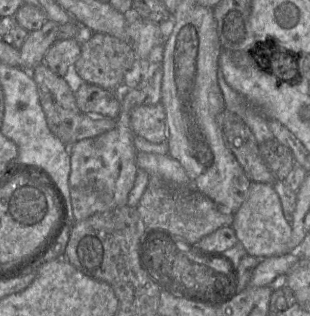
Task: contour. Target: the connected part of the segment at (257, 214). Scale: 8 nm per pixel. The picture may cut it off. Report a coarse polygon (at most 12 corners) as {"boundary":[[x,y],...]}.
{"boundary":[[251,182],[232,228],[251,256],[290,253],[273,185]]}

